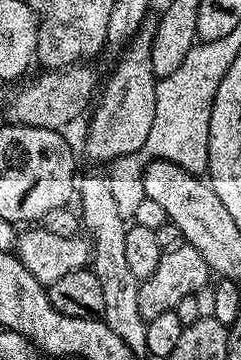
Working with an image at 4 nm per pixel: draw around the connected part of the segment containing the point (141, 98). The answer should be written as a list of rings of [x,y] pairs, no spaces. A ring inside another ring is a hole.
[[[144,23],[139,32],[123,48],[119,65],[111,72],[107,86],[102,87],[99,109],[87,134],[87,156],[91,160],[114,162],[121,156],[138,153],[149,138],[149,126],[153,126],[155,113],[155,85],[157,83],[151,65],[151,43],[155,24]]]

